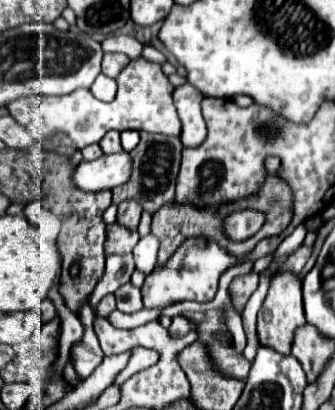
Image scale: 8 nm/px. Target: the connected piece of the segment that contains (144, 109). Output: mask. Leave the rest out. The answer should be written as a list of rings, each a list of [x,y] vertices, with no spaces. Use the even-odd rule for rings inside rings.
[[[143,58],[131,60],[119,72],[119,90],[113,102],[105,104],[97,100],[91,90],[75,90],[67,96],[27,96],[21,98],[21,124],[33,134],[35,142],[43,142],[49,148],[73,148],[83,150],[89,144],[99,142],[109,130],[145,130],[167,136],[181,134],[181,122],[173,106],[173,86],[161,72],[159,64]]]

